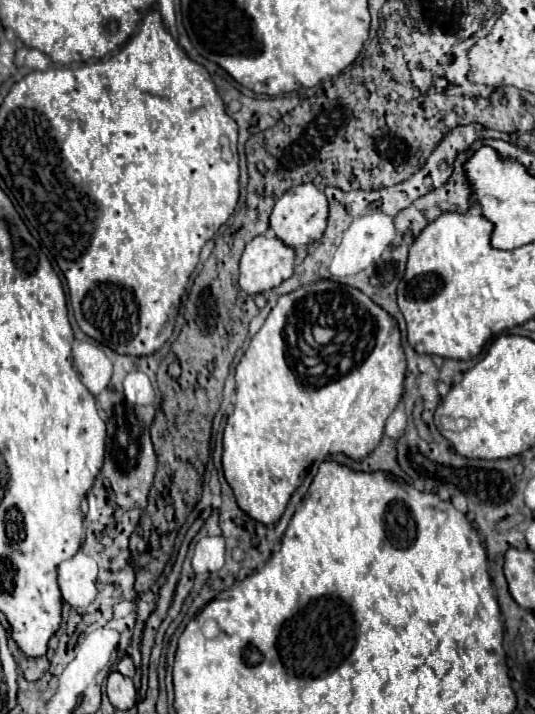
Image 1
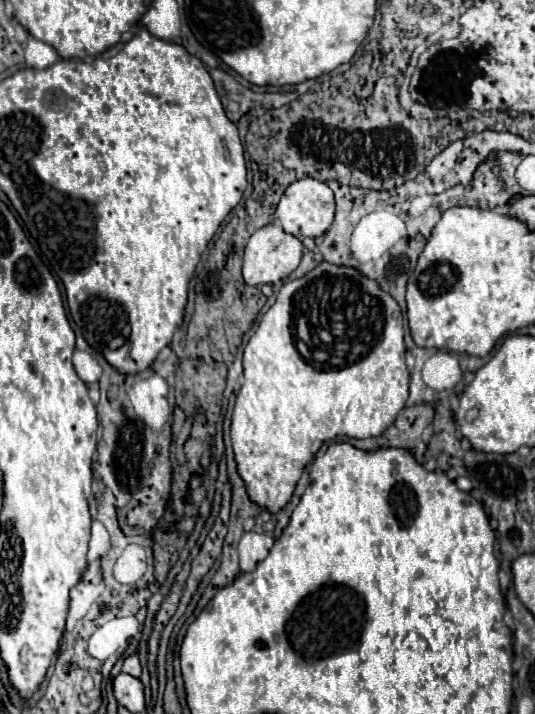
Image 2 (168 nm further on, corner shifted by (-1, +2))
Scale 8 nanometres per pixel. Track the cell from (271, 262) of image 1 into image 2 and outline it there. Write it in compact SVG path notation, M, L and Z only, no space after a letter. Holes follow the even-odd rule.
M270 222L270 224L262 226L260 230L256 230L256 232L250 236L248 244L246 244L244 268L242 268L244 280L246 280L246 284L250 284L250 286L274 284L274 282L278 282L278 280L290 276L290 274L298 268L302 254L304 254L302 242L300 242L296 236L284 232L280 224Z

